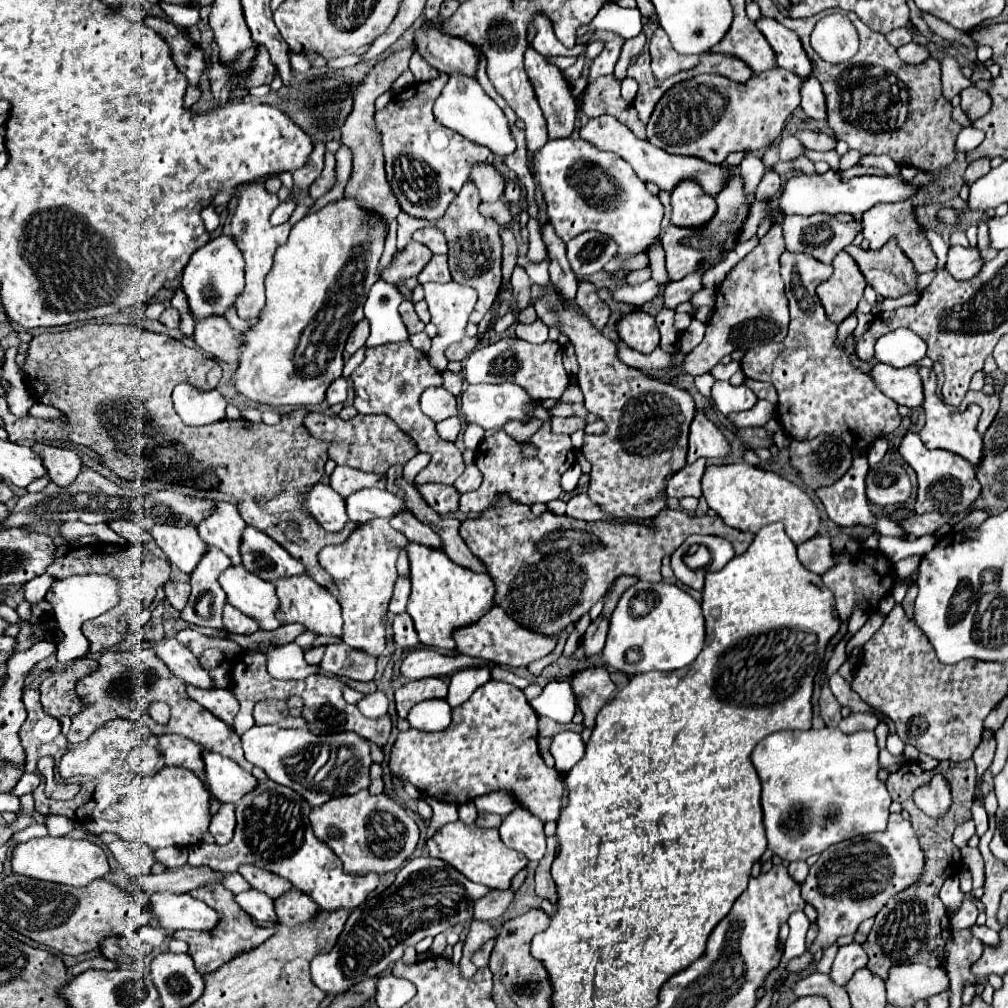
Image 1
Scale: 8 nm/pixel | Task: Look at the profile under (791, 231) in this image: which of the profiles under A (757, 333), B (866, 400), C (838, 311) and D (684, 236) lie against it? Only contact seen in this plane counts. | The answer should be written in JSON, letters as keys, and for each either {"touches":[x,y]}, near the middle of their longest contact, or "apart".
{"A":{"touches":[783,237]},"B":{"touches":[809,254]},"C":{"touches":[836,255]},"D":"apart"}

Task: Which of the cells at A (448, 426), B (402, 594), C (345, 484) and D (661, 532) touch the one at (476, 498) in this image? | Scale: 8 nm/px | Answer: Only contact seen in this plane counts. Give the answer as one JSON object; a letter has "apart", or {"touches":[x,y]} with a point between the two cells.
{"A":"apart","B":"apart","C":"apart","D":{"touches":[519,503]}}

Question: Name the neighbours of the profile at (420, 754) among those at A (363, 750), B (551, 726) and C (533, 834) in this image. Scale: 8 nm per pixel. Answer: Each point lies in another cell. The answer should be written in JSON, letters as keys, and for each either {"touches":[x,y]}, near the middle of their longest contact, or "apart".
{"A":"apart","B":{"touches":[537,726]},"C":{"touches":[532,813]}}

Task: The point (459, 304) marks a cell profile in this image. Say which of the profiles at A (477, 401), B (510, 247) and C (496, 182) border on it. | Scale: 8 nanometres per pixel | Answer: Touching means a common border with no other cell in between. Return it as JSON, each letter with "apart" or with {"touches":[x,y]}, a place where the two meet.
{"A":"apart","B":"apart","C":"apart"}

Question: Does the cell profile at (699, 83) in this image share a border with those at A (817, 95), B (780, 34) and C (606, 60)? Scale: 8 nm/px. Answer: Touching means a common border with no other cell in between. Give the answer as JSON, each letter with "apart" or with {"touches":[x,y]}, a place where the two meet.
{"A":{"touches":[800,92]},"B":{"touches":[790,72]},"C":"apart"}

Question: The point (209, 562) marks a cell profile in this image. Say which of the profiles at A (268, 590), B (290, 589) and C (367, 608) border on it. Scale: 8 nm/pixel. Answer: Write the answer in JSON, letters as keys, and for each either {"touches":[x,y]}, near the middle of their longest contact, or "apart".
{"A":{"touches":[221,586]},"B":"apart","C":"apart"}

